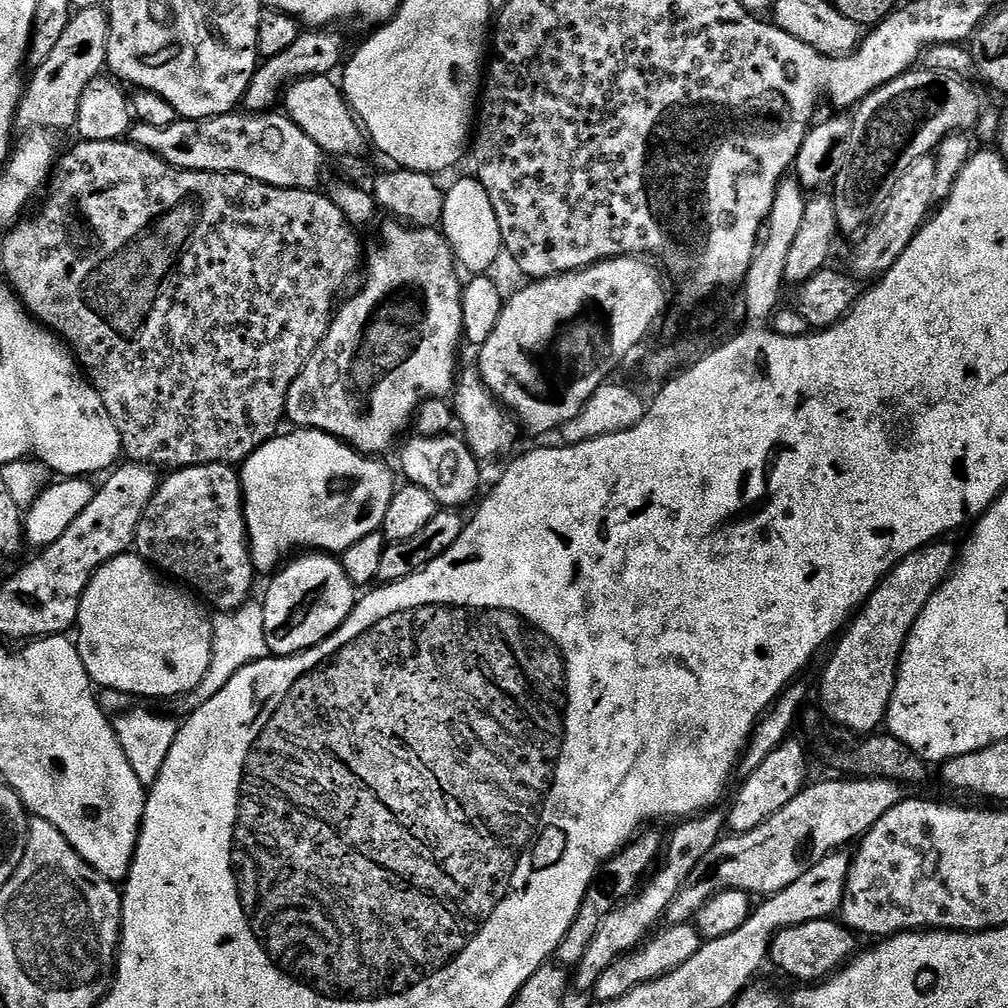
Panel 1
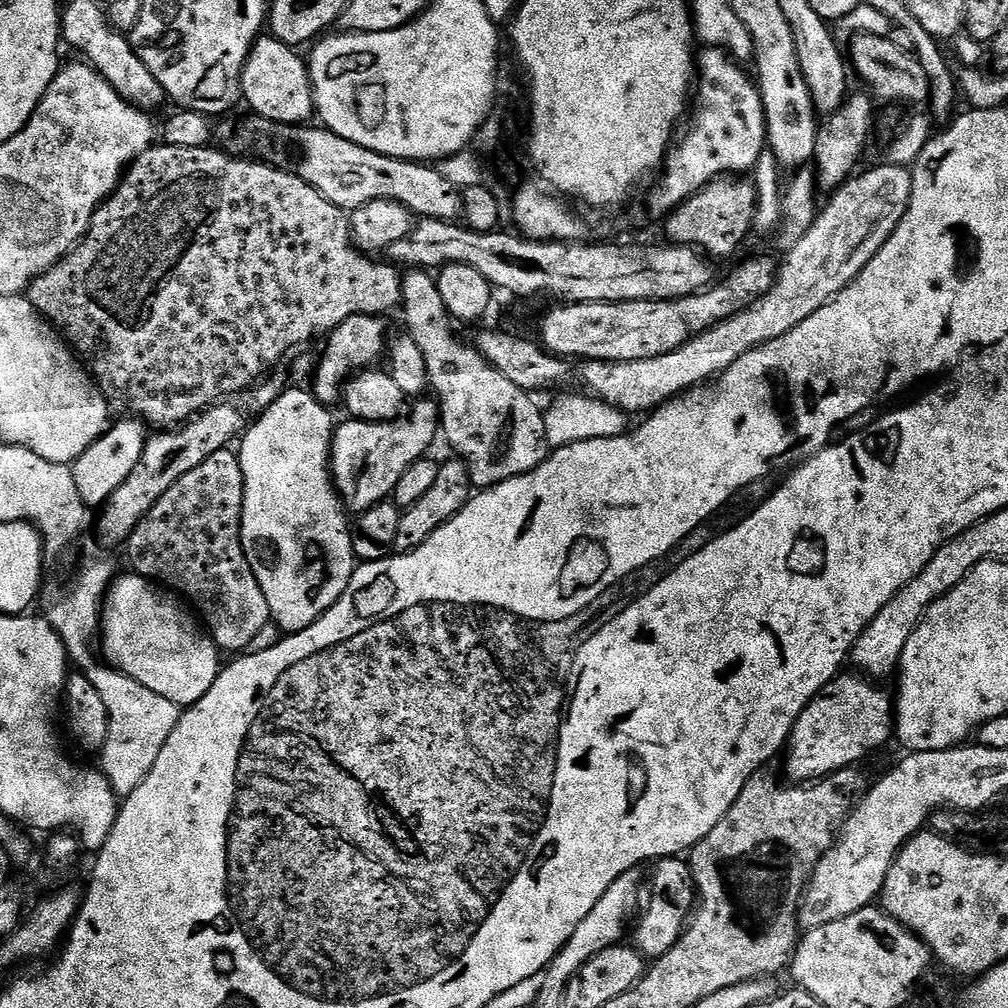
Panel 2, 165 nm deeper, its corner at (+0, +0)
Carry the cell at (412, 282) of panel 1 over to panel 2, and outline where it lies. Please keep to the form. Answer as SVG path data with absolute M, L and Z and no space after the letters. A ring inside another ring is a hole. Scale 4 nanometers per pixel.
M352 316L346 322L342 322L330 333L324 348L324 357L318 360L314 368L314 379L310 388L321 403L332 406L342 396L342 389L349 379L358 372L371 369L376 359L383 357L386 345L390 340L390 331L384 325L385 321L379 316Z

